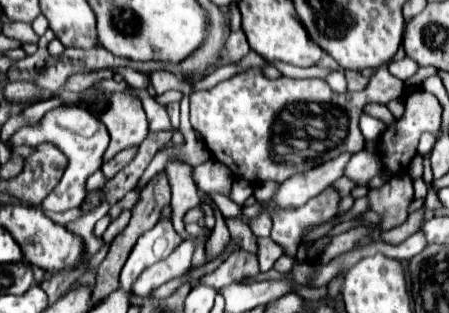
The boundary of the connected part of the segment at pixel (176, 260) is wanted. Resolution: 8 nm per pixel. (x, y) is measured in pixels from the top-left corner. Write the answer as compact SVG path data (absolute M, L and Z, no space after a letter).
M182 242L174 252L172 256L168 256L166 260L146 268L142 272L142 276L134 282L132 286L132 292L136 296L148 296L152 290L156 290L158 286L162 286L164 282L172 280L172 278L178 278L178 274L184 274L186 272L186 266L190 266L190 260L192 260L192 252L194 252L194 242Z

